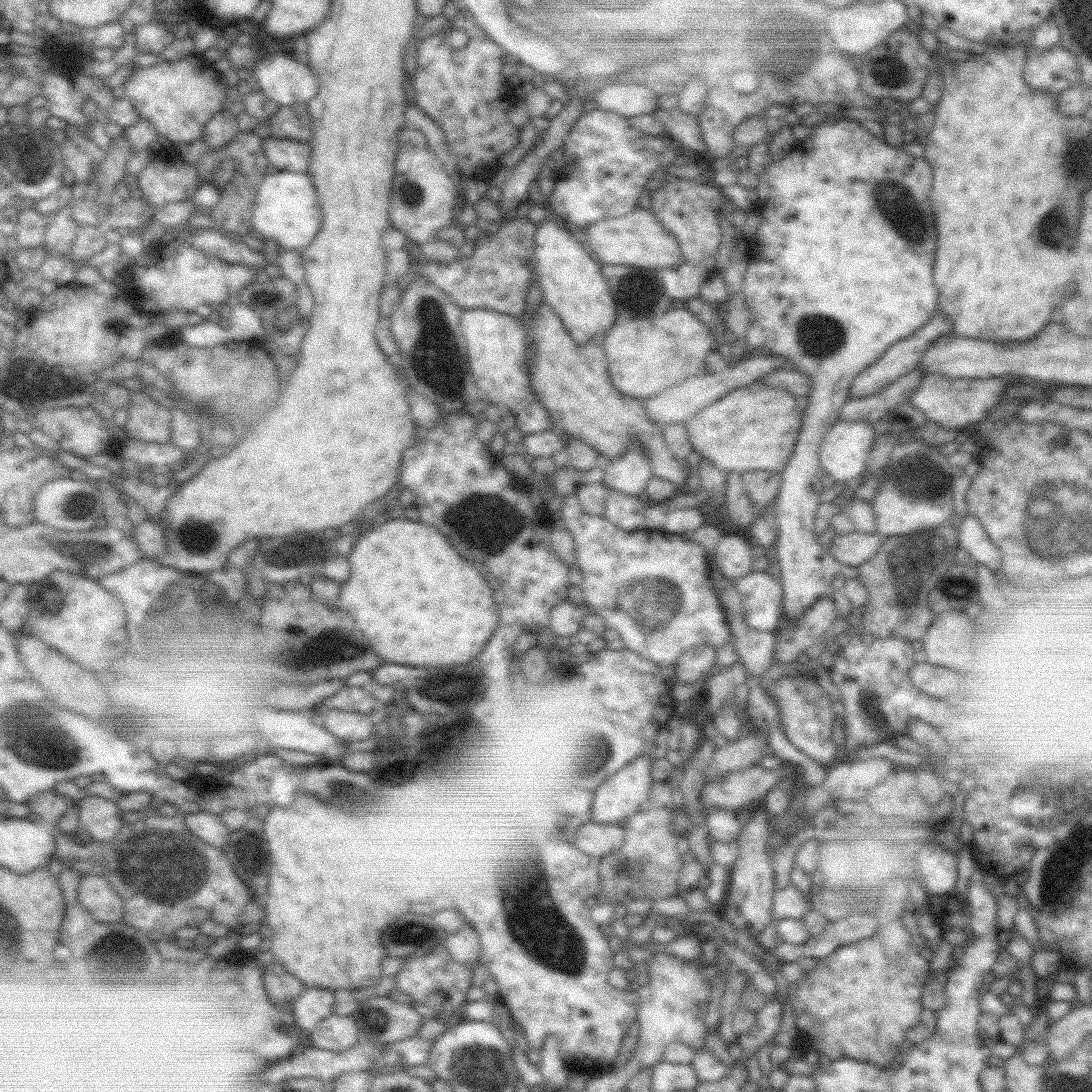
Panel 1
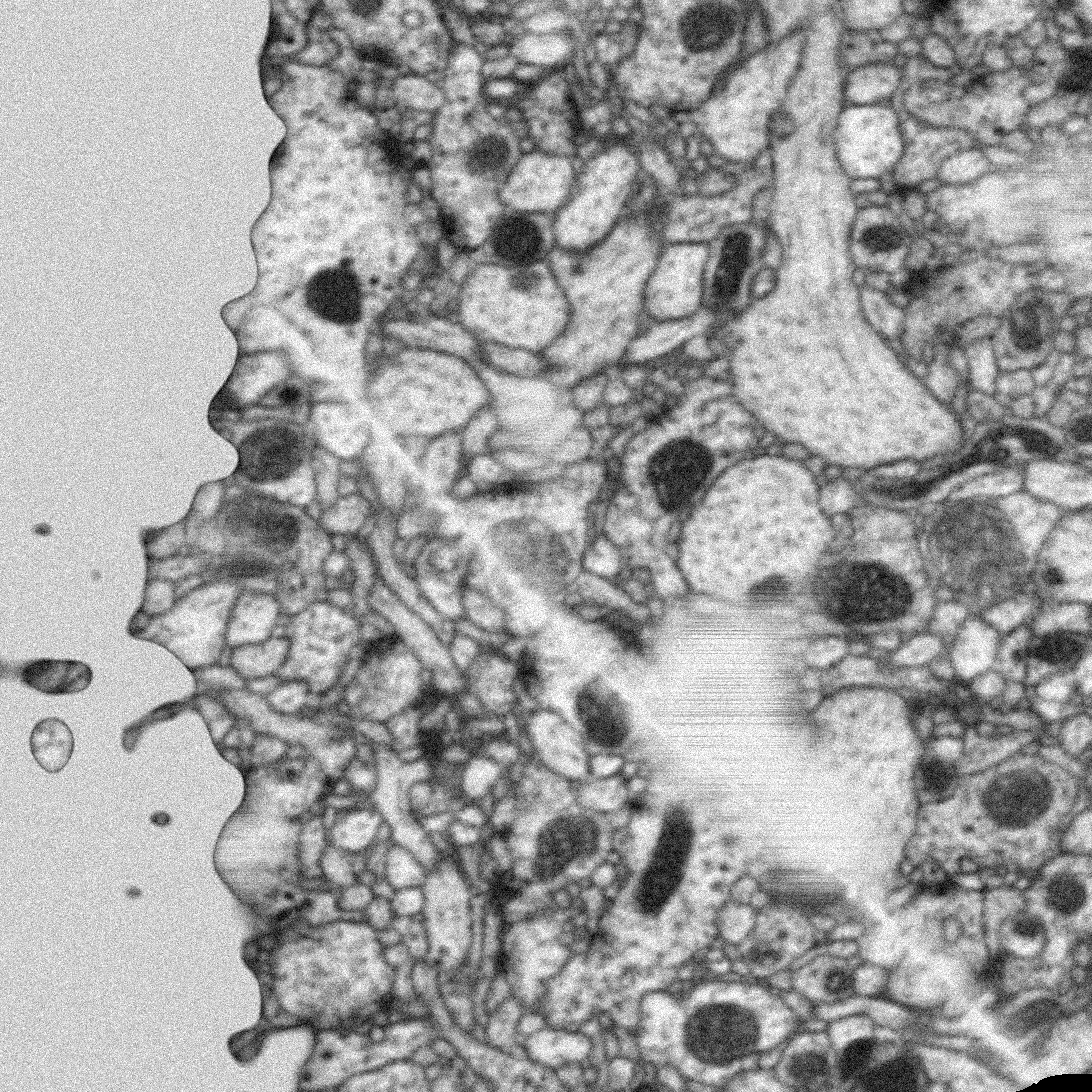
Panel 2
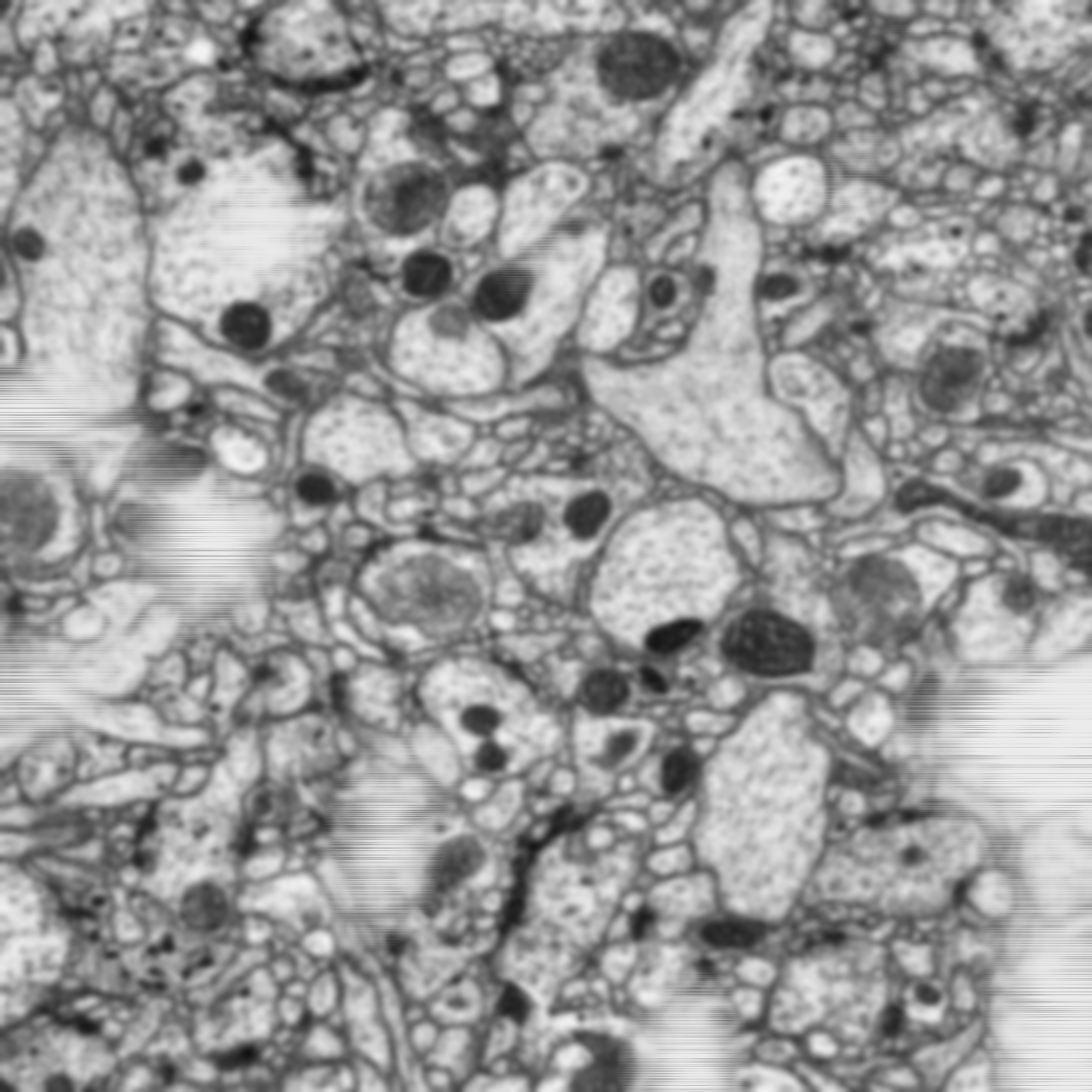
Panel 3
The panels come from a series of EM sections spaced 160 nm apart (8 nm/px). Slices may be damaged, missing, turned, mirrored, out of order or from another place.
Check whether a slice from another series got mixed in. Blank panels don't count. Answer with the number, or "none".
none

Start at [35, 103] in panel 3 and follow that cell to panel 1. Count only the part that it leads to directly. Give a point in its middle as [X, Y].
[1048, 73]

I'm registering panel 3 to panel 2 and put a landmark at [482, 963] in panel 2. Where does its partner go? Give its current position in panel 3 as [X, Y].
[387, 1008]

